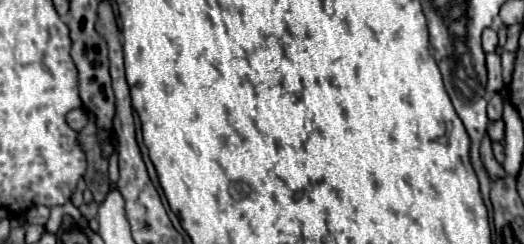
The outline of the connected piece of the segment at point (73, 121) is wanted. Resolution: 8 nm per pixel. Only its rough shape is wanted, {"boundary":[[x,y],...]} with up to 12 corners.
{"boundary":[[80,108],[70,110],[66,120],[74,130],[82,130],[88,122]]}

